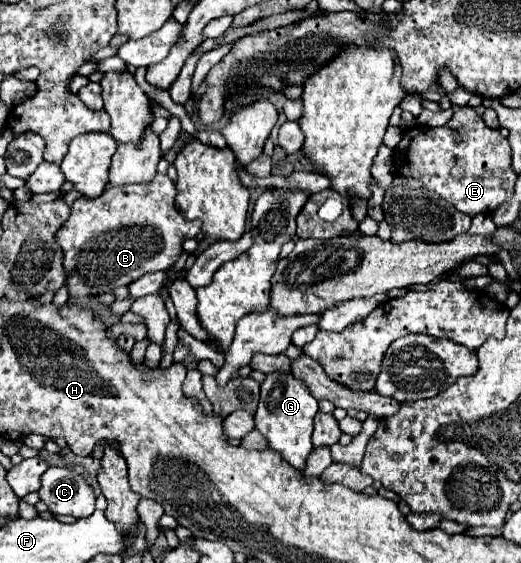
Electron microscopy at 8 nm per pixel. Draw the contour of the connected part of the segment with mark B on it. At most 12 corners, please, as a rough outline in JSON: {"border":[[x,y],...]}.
{"border":[[167,174],[77,198],[69,298],[173,266],[201,232]]}

